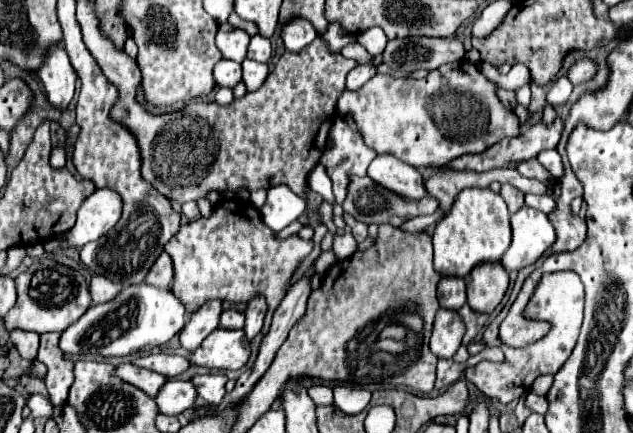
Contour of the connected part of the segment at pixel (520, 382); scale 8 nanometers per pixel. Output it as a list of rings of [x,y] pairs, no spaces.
[[[580,289],[580,305],[578,305],[578,311],[574,307],[564,307],[562,311],[558,309],[554,321],[550,321],[552,323],[552,329],[550,329],[548,335],[544,335],[536,343],[526,345],[522,349],[508,347],[510,353],[506,353],[506,357],[504,357],[502,363],[482,361],[474,369],[466,369],[466,379],[472,381],[478,387],[480,393],[484,393],[486,397],[498,399],[502,403],[526,395],[528,389],[530,389],[530,385],[534,383],[534,379],[538,375],[544,375],[544,373],[552,373],[554,375],[564,365],[564,361],[570,357],[570,353],[572,353],[574,345],[576,345],[578,333],[580,333],[582,317],[584,317],[584,289]]]

